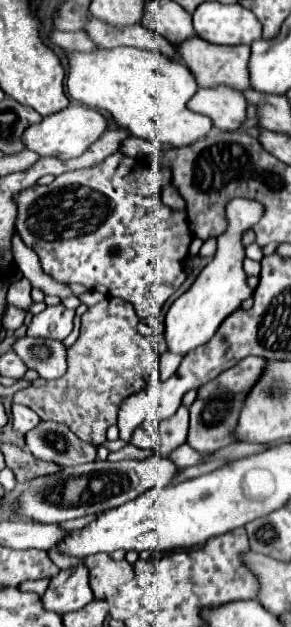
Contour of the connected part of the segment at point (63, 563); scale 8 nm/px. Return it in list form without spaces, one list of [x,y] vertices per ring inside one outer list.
[[[48,553],[50,559],[60,567],[60,569],[70,569],[70,567],[78,567],[82,565],[84,561],[78,559],[78,557],[68,557],[68,555],[58,555],[58,553]]]

